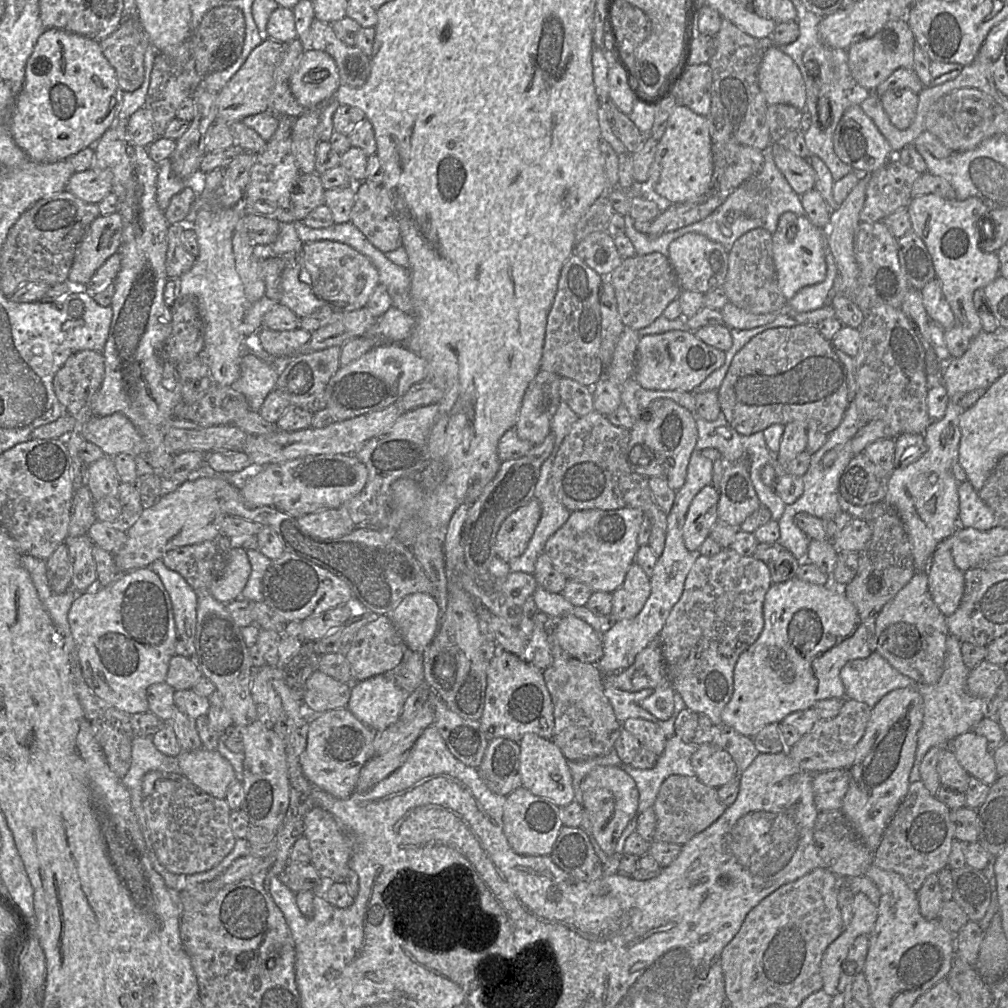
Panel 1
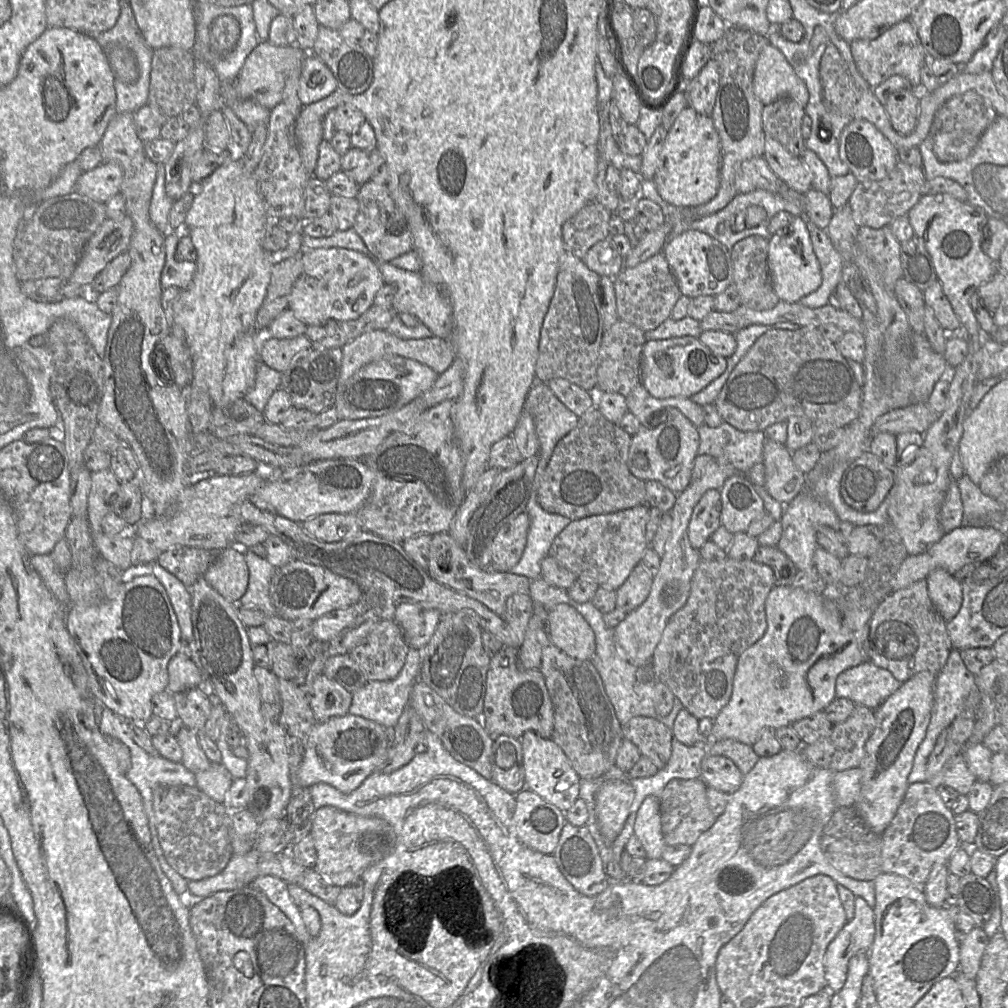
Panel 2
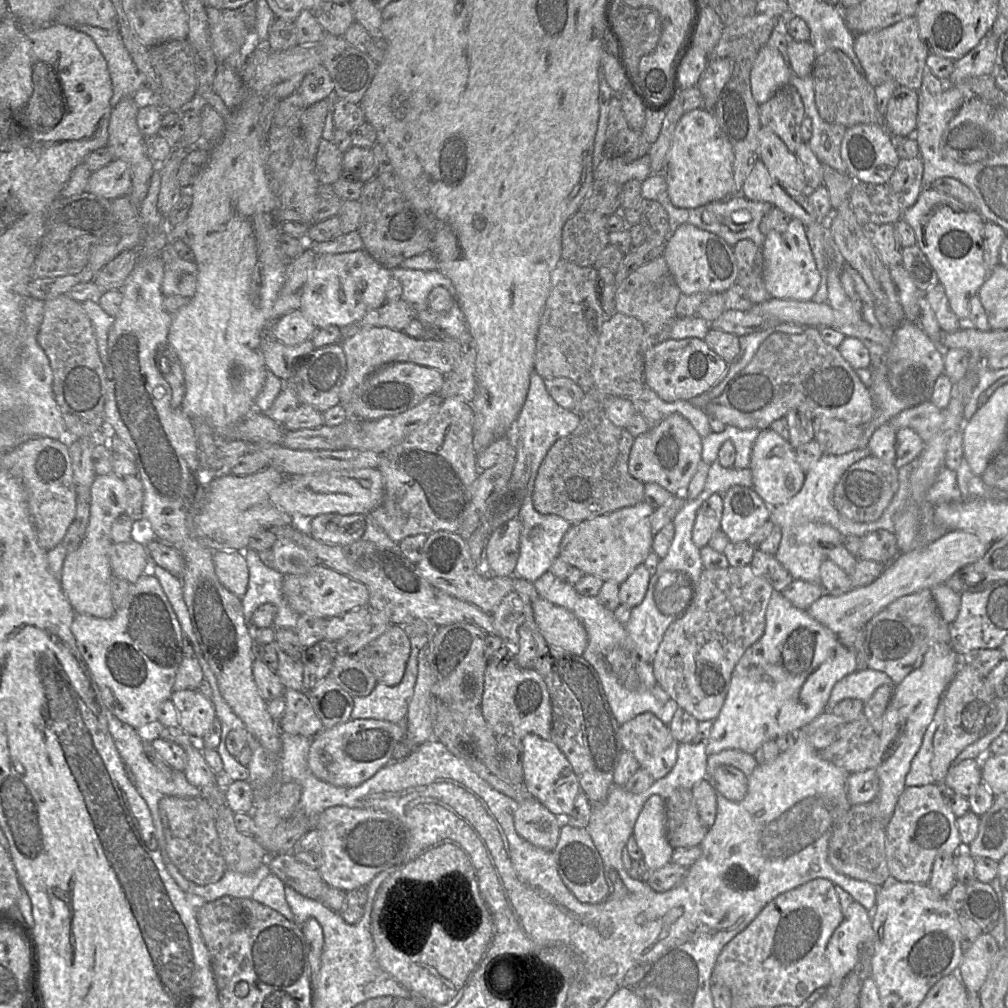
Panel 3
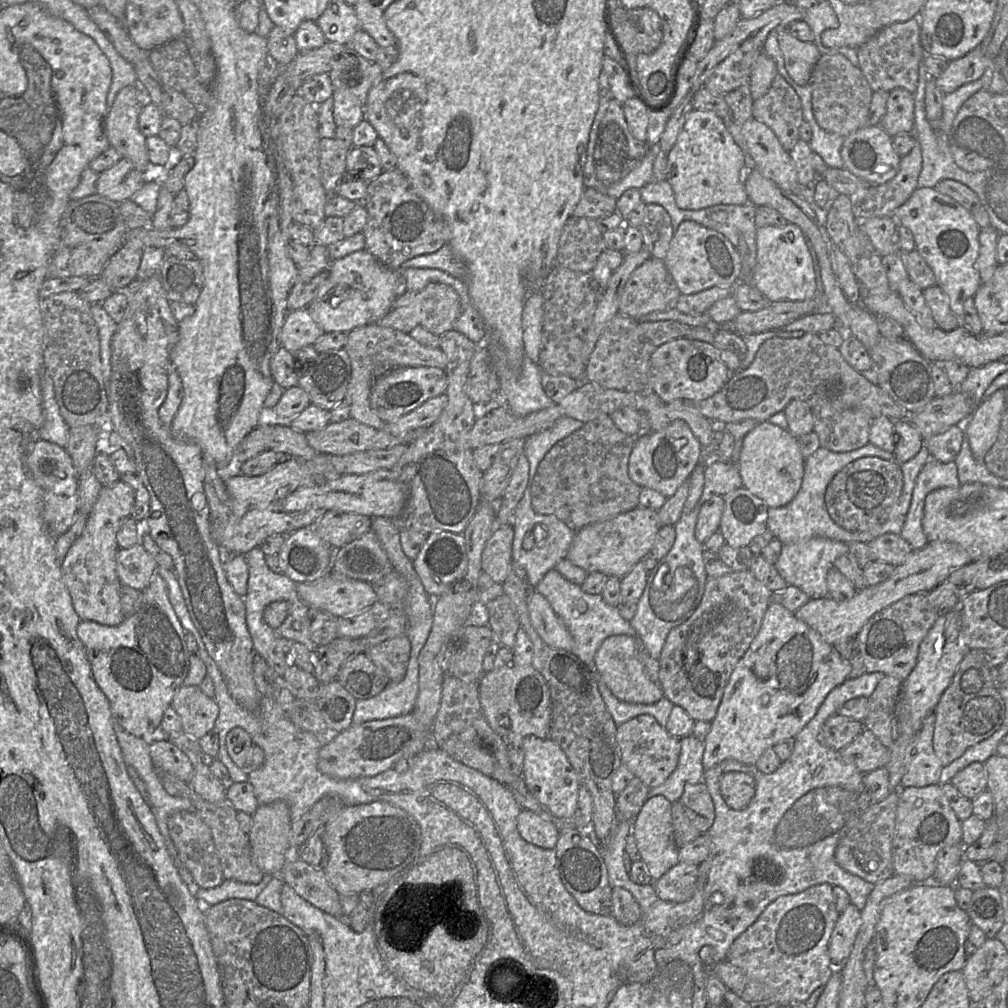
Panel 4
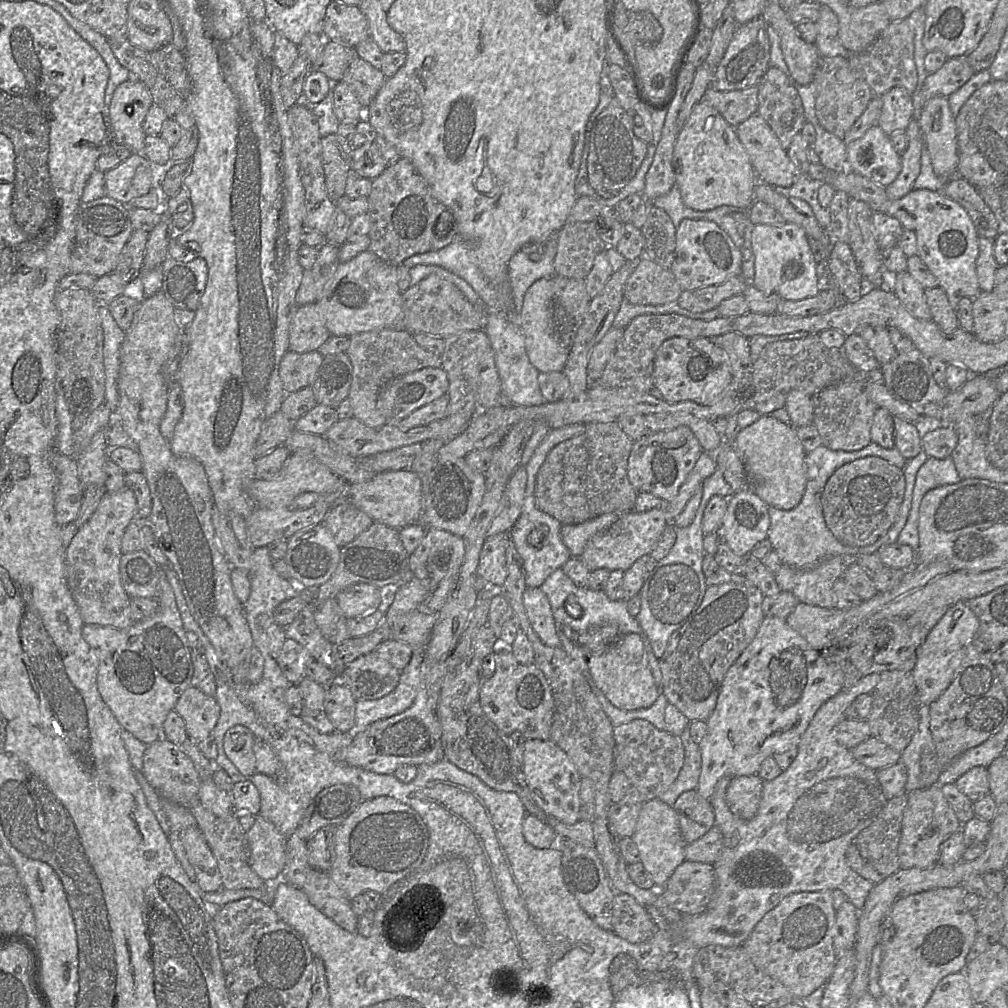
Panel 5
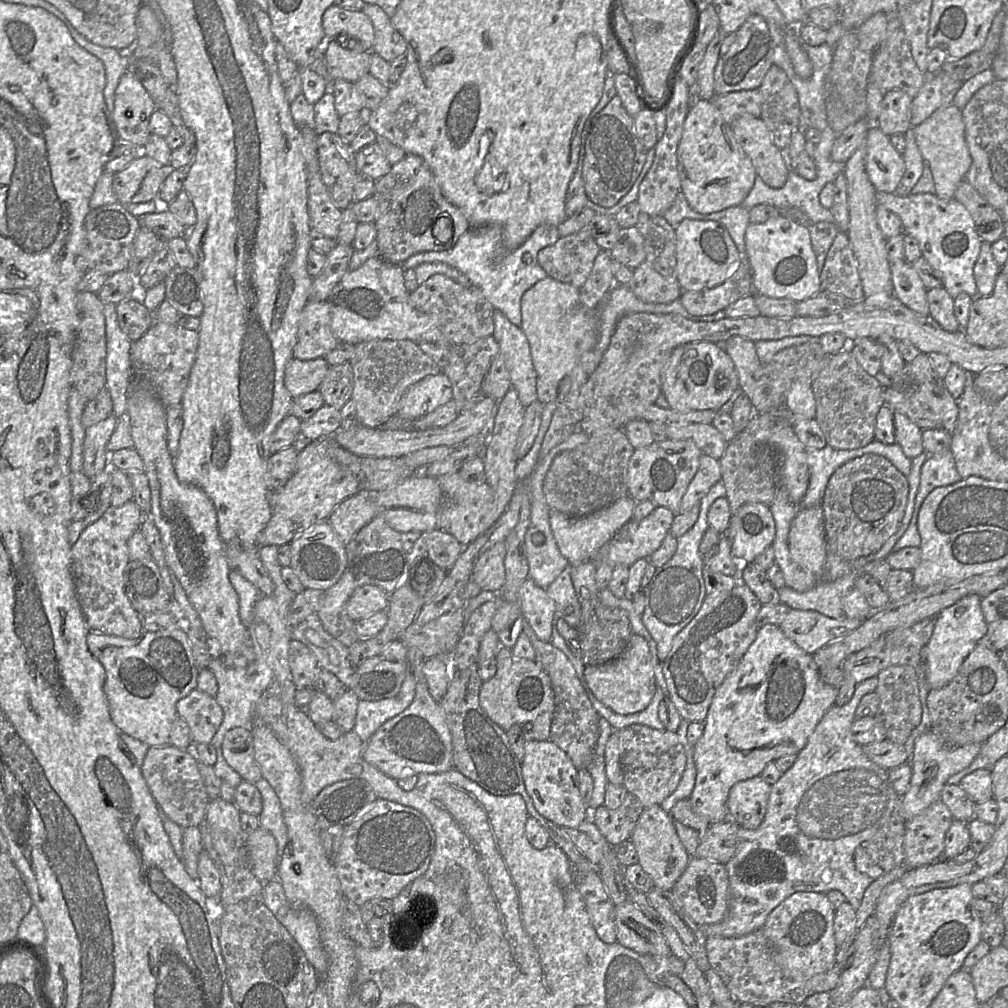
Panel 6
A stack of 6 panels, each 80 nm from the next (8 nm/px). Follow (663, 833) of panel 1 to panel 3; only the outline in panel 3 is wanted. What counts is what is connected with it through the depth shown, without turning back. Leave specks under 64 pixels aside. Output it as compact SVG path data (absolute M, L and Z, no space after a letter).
M677 789L665 800L666 834L673 848L699 846L709 828L700 820L691 789Z

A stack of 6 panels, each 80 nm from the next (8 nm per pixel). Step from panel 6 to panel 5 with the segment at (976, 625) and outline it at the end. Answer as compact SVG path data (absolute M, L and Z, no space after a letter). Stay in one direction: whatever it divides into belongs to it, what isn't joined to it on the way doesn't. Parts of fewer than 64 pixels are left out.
M965 601L952 604L917 650L912 676L921 705L928 706L950 685L967 648L974 643L979 621Z

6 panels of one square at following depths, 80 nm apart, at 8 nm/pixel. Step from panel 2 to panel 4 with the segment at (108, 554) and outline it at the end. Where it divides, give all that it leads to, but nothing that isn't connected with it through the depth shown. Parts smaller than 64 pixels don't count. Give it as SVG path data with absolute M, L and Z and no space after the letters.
M141 544L120 549L116 554L117 575L121 586L143 591L148 587L158 564Z

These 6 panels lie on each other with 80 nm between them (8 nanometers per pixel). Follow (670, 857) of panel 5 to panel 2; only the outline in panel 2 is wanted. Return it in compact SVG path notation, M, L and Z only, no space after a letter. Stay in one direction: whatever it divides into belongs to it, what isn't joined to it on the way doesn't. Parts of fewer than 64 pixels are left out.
M653 795L647 796L639 807L633 835L641 842L646 859L661 859L666 843L661 830L660 802Z

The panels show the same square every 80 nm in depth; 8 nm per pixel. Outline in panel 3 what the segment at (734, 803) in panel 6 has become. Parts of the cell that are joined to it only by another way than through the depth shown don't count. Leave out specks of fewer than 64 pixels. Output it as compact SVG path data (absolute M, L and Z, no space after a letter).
M719 765L712 773L711 784L726 799L740 802L747 793L748 777L733 766Z

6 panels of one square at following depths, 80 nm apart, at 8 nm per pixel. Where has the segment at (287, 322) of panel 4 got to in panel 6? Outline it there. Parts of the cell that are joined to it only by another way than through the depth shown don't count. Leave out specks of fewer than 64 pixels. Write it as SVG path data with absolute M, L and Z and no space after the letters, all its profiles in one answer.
M326 300L308 301L302 310L293 357L299 360L323 358L342 342L333 334L330 307Z

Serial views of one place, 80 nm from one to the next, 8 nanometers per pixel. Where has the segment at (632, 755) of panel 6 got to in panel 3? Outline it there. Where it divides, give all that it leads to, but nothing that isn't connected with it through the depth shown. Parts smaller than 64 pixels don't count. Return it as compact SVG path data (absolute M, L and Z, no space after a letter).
M641 713L619 725L619 739L623 750L632 753L639 766L654 780L666 776L676 763L679 743L672 736L669 727L653 713Z

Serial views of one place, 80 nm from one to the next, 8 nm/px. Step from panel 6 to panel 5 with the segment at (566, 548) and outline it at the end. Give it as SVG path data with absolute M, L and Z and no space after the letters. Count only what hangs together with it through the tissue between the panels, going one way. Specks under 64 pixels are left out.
M625 512L602 514L579 524L561 526L561 538L572 557L579 558L588 541L595 535L609 528Z

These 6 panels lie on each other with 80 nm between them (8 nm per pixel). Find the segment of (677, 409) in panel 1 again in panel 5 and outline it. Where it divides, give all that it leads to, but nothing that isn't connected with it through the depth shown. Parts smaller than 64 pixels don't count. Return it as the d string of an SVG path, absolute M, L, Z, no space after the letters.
M687 426L648 433L633 443L627 467L629 482L637 492L651 493L663 503L669 503L677 495L702 452L699 441Z

